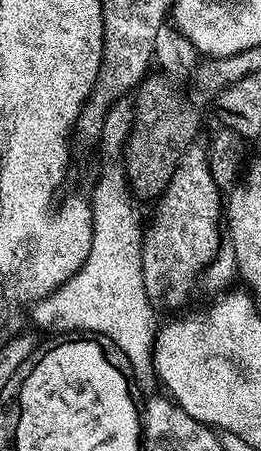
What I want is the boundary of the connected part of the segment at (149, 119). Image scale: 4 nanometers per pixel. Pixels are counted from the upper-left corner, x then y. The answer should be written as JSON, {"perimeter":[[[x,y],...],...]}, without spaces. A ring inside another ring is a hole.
{"perimeter":[[[151,72],[134,91],[133,121],[127,137],[127,149],[123,152],[123,167],[127,173],[127,184],[139,200],[153,200],[163,193],[179,161],[187,153],[187,147],[196,141],[195,133],[199,130],[199,110],[194,100],[174,90],[171,82],[168,75]]]}

